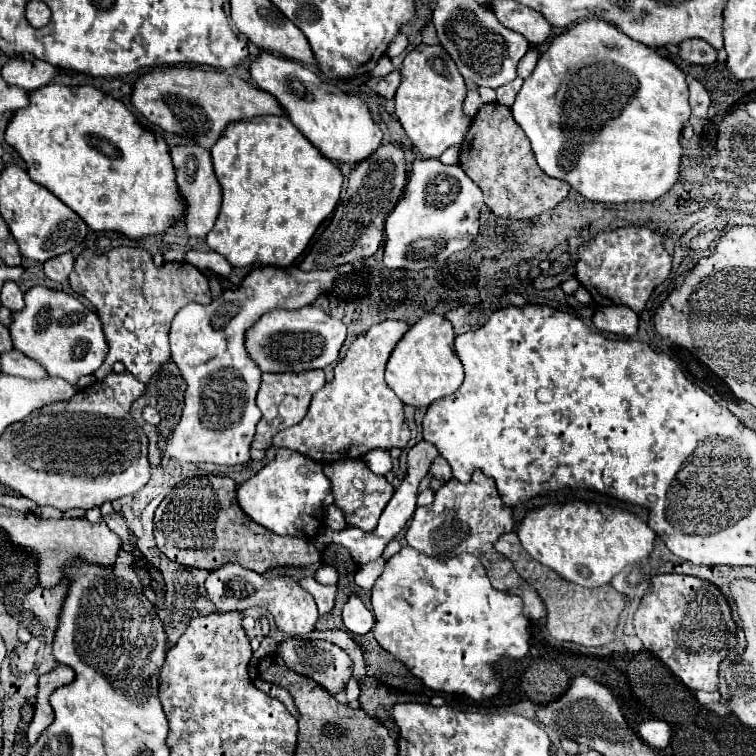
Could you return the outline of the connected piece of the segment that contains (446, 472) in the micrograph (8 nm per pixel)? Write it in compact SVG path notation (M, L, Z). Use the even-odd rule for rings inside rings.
M441 455L431 463L429 473L431 473L435 479L439 479L439 481L449 481L449 479L453 477L453 475L451 475L451 467L449 467L449 463L447 463Z

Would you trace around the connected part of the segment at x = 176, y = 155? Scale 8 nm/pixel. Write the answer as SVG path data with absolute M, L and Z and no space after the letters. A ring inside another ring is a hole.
M175 145L171 147L171 159L177 171L179 191L187 205L185 217L183 217L187 233L191 237L205 237L213 229L221 207L221 187L211 165L211 153L199 145Z

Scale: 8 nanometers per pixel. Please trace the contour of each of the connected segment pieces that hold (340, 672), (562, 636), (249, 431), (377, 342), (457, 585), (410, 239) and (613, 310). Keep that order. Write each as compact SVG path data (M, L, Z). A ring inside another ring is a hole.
M287 639L279 643L279 655L291 671L319 681L331 695L343 691L351 677L349 655L329 641Z
M513 531L501 535L495 541L495 549L499 553L503 553L507 559L511 559L517 573L539 591L541 599L547 603L547 609L549 609L547 629L555 639L571 641L571 643L579 643L579 645L605 645L615 639L619 615L627 603L623 593L619 593L619 591L613 593L611 585L597 587L597 589L585 589L581 585L575 585L575 583L563 579L559 573L555 573L553 569L549 569L541 563L537 563L537 567L535 567L535 559L531 559L531 555L523 549L517 533L513 533Z
M345 263L327 271L301 271L299 267L257 267L253 269L237 289L225 289L221 297L213 299L209 305L189 303L185 305L171 323L171 357L175 359L179 371L183 371L183 379L187 383L185 391L185 407L179 423L165 437L165 457L177 459L181 463L217 463L217 465L245 465L251 461L249 449L255 435L255 425L261 419L261 411L255 405L255 395L261 383L261 371L247 359L247 351L243 347L243 333L259 315L271 309L301 309L303 305L311 305L321 293L327 293L337 279L353 273L355 263Z
M383 321L361 333L335 365L335 379L313 395L305 419L275 435L273 445L307 455L321 465L337 459L359 459L375 447L405 447L409 427L403 419L403 403L385 385L383 373L391 351L407 329L405 321Z
M409 545L403 547L385 563L385 571L375 581L371 589L371 605L377 643L397 661L407 665L409 671L433 691L459 693L473 701L489 701L503 689L503 681L493 669L495 663L503 657L521 659L531 647L531 621L523 615L523 599L519 595L493 589L481 559L471 553L461 553L443 561Z
M417 159L399 203L385 221L385 267L421 271L445 263L453 253L467 249L477 237L481 207L481 189L459 165L443 165L439 159Z
M611 305L611 307L597 307L593 323L599 331L631 337L637 333L639 317L635 311L631 311L625 305Z

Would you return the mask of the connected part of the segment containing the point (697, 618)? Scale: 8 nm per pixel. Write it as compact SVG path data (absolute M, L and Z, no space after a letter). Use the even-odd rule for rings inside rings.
M655 575L641 599L633 623L635 635L643 641L643 647L659 657L687 689L717 689L719 663L725 657L725 651L737 645L737 639L729 603L715 585L691 575Z

